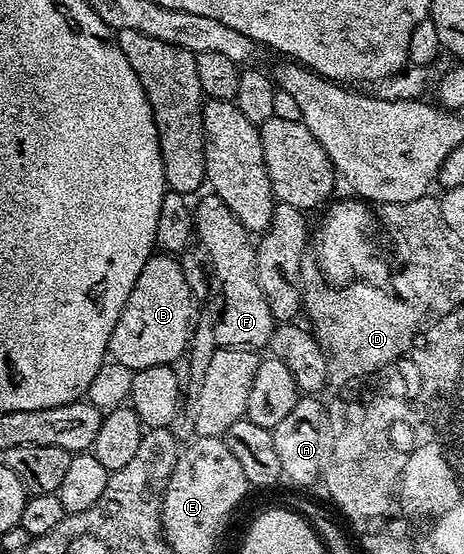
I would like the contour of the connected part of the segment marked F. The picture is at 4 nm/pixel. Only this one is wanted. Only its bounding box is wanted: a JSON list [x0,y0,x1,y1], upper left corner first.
[194,193,274,349]

